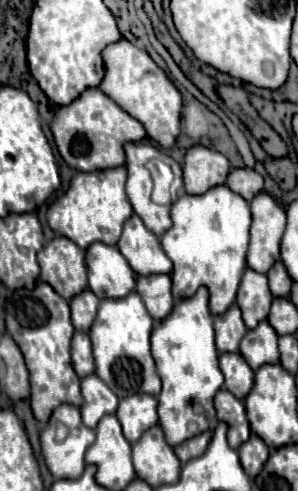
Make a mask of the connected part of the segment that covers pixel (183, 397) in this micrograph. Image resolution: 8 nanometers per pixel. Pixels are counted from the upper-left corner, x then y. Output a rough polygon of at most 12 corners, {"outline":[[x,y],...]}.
{"outline":[[208,290],[174,304],[150,334],[168,444],[216,420]]}

